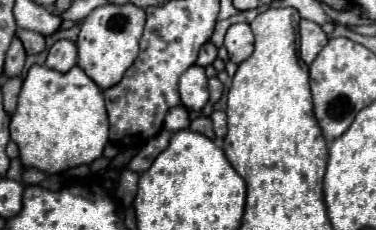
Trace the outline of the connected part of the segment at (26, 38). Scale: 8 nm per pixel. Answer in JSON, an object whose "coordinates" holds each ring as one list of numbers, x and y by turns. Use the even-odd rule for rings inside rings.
{"coordinates":[[18,29,16,33,22,43,24,43,24,49,28,55,36,55,36,53,42,53,46,49,46,41,44,41,44,35,40,33,34,33,34,31,26,31,26,29]]}

